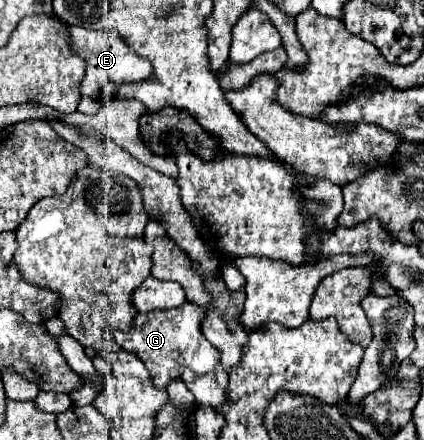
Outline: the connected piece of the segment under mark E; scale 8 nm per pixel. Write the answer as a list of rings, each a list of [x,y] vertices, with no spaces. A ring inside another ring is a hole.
[[[70,27],[70,47],[76,55],[80,55],[86,61],[86,75],[80,83],[80,93],[92,99],[98,99],[102,93],[102,87],[108,83],[120,85],[120,83],[134,83],[142,81],[152,75],[152,65],[148,65],[148,59],[136,57],[128,45],[124,45],[118,37],[118,33],[112,31],[94,31],[84,27]]]

